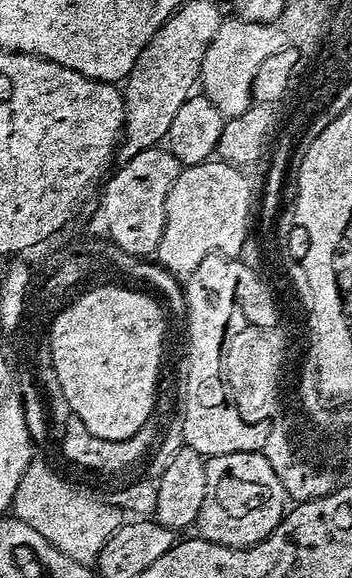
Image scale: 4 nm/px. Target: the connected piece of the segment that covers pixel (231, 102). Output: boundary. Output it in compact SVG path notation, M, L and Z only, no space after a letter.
M241 20L223 21L216 32L208 52L204 56L201 93L220 108L227 119L240 116L252 105L252 84L256 80L256 72L260 72L260 64L268 60L268 56L276 56L276 52L285 50L282 34L273 22L243 22Z

